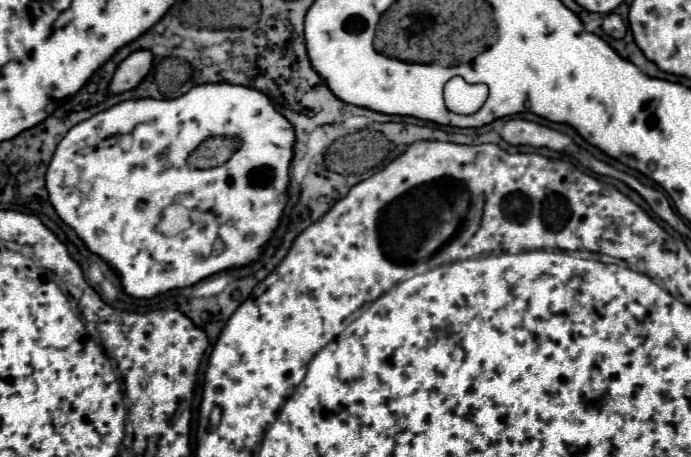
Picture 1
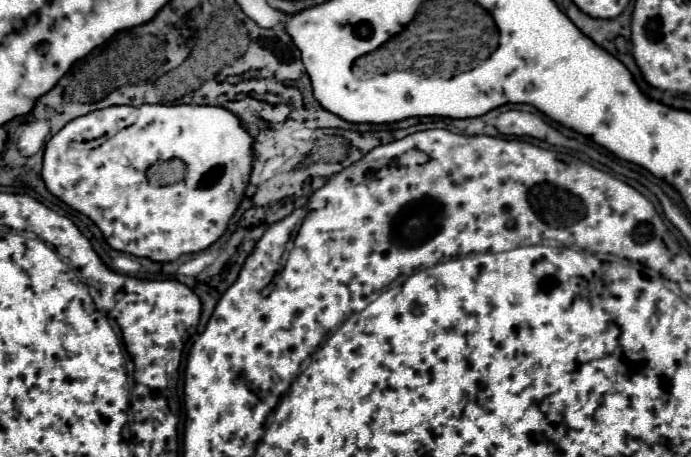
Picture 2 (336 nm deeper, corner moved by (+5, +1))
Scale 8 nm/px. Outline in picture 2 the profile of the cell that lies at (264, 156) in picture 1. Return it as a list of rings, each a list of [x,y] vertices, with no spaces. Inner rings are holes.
[[[140,105],[140,107],[106,107],[100,111],[92,111],[88,115],[76,117],[68,121],[48,143],[44,149],[44,165],[42,165],[42,179],[52,195],[56,195],[60,201],[70,205],[72,209],[84,213],[90,217],[100,231],[104,233],[108,245],[116,251],[132,253],[136,257],[148,257],[152,261],[176,261],[180,255],[196,253],[206,247],[210,247],[228,227],[230,217],[234,215],[238,203],[244,197],[248,175],[252,169],[252,137],[246,133],[246,129],[240,125],[238,117],[232,115],[228,109],[222,107],[210,107],[210,105]],[[166,159],[182,159],[186,163],[186,179],[180,183],[174,183],[170,187],[150,187],[146,179],[146,171],[156,161]]]

